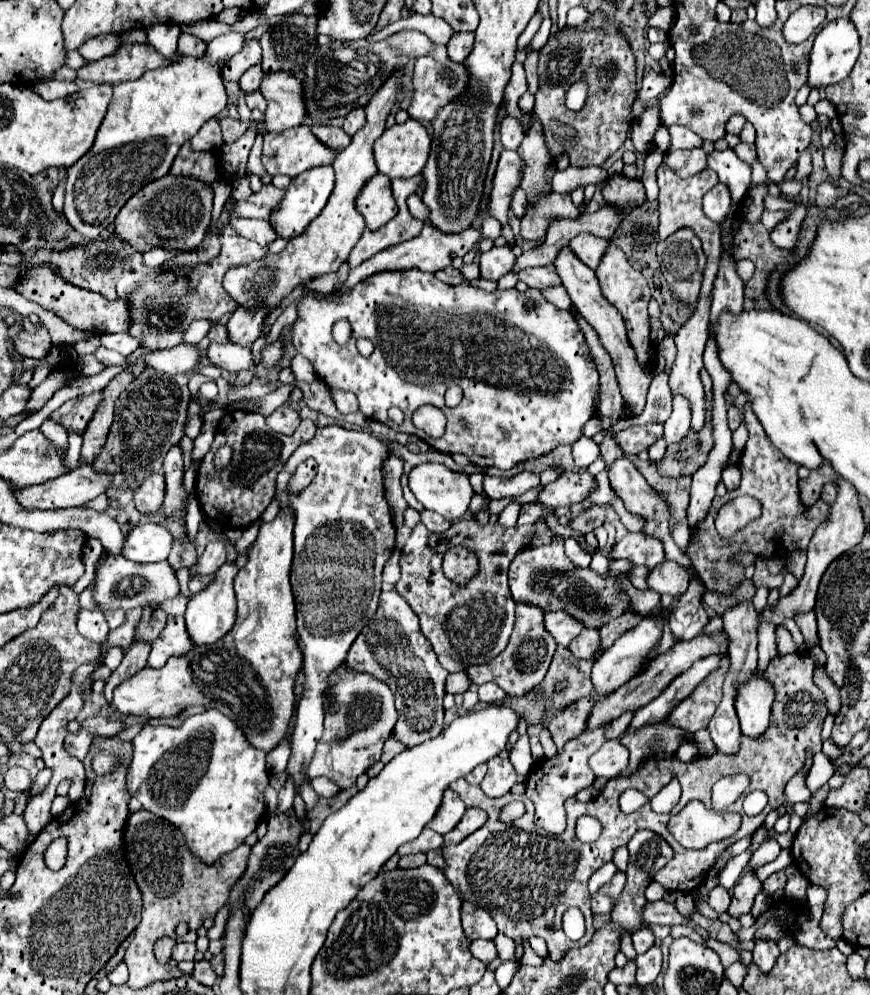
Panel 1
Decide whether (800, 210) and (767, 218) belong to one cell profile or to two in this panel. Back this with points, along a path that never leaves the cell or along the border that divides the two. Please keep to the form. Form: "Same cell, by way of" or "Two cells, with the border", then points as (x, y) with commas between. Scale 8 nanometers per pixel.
Two cells, with the border (770, 233), (772, 232), (772, 229), (775, 229), (779, 224), (784, 223), (784, 221), (786, 221), (787, 218), (789, 218), (791, 211)

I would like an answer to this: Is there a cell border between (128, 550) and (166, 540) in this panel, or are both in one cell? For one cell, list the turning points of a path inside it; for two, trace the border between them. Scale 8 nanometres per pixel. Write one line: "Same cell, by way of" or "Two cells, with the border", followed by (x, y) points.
Same cell, by way of (132, 553)

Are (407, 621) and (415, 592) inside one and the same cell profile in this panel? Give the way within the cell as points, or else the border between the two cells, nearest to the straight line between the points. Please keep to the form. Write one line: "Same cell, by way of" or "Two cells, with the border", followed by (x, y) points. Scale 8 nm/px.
Two cells, with the border (394, 589), (397, 589), (397, 592), (407, 601), (413, 612), (417, 614), (421, 632), (431, 643), (439, 664), (450, 673)

